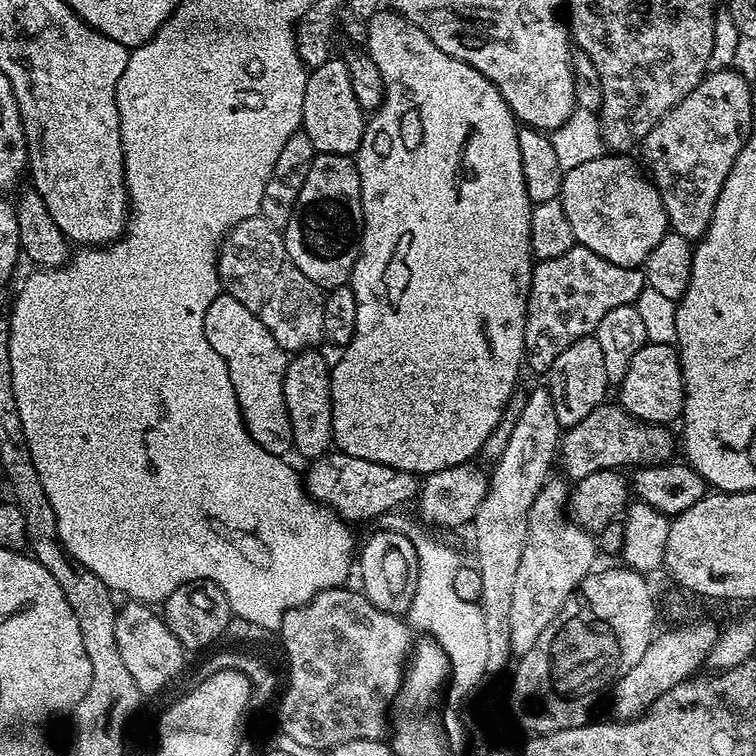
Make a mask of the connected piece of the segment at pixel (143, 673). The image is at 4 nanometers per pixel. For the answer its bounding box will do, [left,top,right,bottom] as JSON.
[114,602,186,694]

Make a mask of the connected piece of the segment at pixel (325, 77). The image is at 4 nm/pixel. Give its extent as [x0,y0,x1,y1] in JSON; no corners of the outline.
[302,58,366,157]

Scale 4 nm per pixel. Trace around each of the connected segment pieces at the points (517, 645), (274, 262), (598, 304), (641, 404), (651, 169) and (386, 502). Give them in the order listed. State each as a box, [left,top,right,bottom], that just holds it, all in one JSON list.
[[510,478,598,657],[216,216,325,353],[524,246,646,374],[618,344,684,426],[642,70,754,242],[303,450,418,522]]

